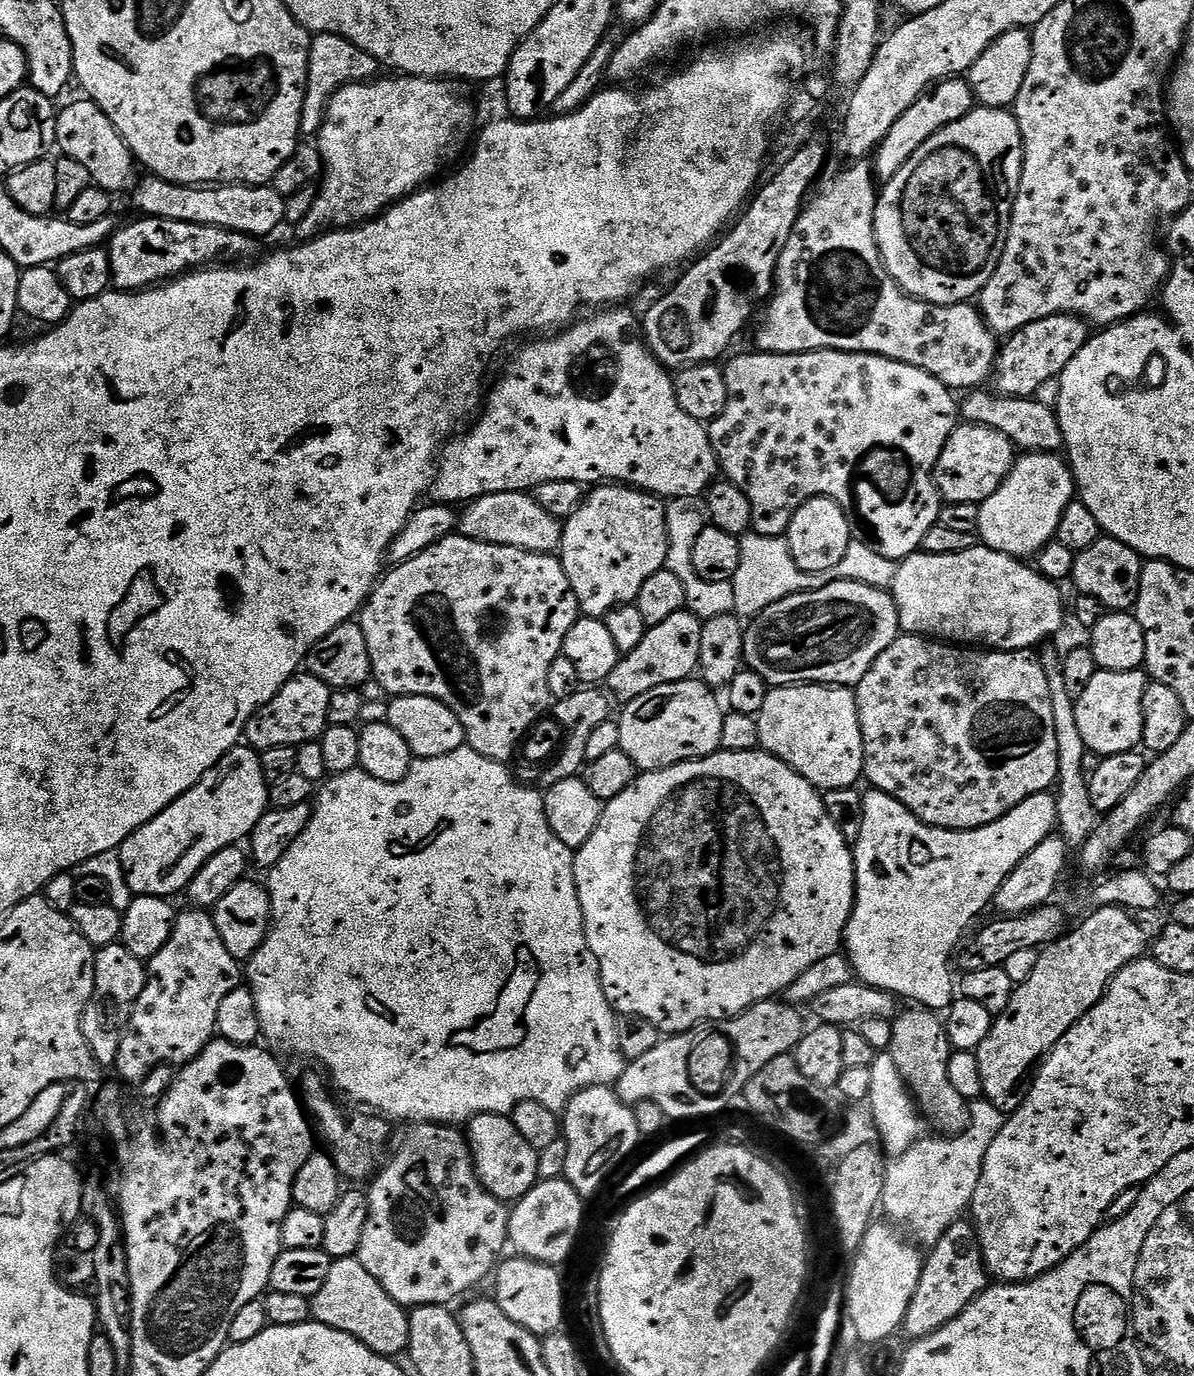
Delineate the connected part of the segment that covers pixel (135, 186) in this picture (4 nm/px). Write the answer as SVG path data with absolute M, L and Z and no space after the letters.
M144 174L131 185L132 204L139 215L154 220L173 220L205 224L215 228L225 228L231 232L244 232L250 238L268 236L276 227L285 223L285 197L271 186L259 184L217 184L197 186L194 184L175 184L160 176Z

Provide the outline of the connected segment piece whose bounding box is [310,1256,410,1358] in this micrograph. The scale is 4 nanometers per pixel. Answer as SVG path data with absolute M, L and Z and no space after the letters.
M356 1256L333 1260L330 1275L327 1276L322 1290L318 1290L318 1294L314 1294L310 1299L312 1301L312 1320L315 1323L325 1324L334 1330L342 1330L346 1334L358 1338L358 1342L362 1342L370 1350L374 1350L378 1356L396 1358L399 1352L400 1355L407 1353L410 1338L408 1312L398 1302L394 1302L394 1298L390 1298L390 1294L386 1294L386 1290L382 1290L378 1278L374 1278L374 1274L370 1274L370 1270L366 1270L366 1266L362 1266L362 1262Z

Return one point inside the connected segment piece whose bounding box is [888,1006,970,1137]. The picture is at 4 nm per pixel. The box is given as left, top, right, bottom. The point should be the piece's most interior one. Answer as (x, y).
(921, 1051)

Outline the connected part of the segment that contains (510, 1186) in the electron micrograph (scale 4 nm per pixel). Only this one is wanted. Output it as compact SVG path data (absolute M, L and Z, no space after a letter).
M493 1112L472 1117L466 1126L476 1172L488 1192L505 1202L515 1202L525 1196L539 1181L538 1160L540 1154L514 1126L511 1117Z

